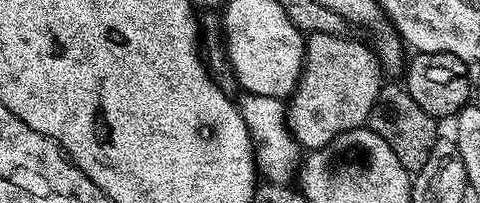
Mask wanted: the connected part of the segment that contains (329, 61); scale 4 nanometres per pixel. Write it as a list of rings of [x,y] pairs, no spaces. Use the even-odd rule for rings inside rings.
[[[309,33],[305,36],[306,52],[302,72],[298,78],[298,87],[288,100],[288,131],[299,148],[307,152],[329,148],[336,136],[367,126],[372,105],[376,105],[376,97],[384,85],[384,68],[377,55],[367,44],[365,47],[360,40],[349,39],[348,36],[346,33]]]

